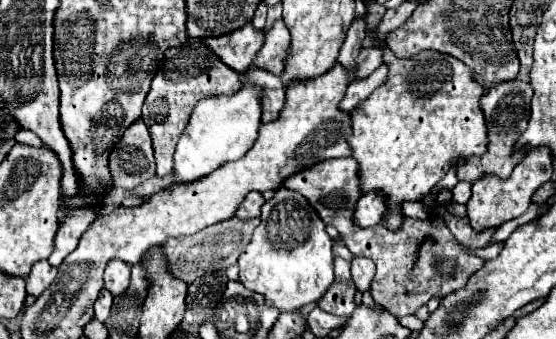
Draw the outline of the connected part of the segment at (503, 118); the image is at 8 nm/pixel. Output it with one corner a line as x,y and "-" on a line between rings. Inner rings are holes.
517,80
493,86
491,90
487,90
483,94
481,110
485,114
485,124
487,124
487,134
489,134
487,152
483,156
479,156
479,158
473,156
463,166
459,166
459,170
457,170
459,180
465,180
465,182
473,184
475,180
479,180
483,176
497,176
501,180
507,180
511,176
513,168
521,160
521,156
513,156
511,152
513,152
513,146
519,140
521,132
525,132
525,128
527,128
531,96
533,96
531,86
525,84
525,82
517,82

